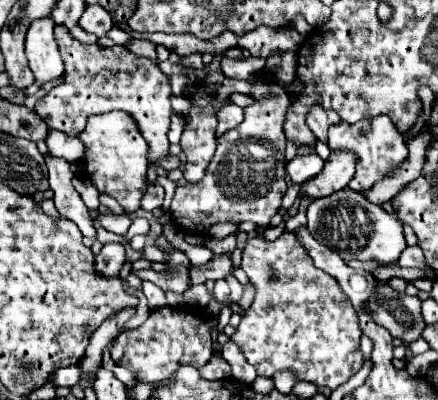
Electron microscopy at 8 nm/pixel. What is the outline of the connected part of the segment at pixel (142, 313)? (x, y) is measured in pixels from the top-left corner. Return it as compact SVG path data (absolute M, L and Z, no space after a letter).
M136 290L135 294L139 298L139 303L137 305L137 313L135 317L131 318L123 327L123 331L129 331L129 329L135 329L141 326L146 319L149 317L150 309L148 306L148 301L143 292Z

